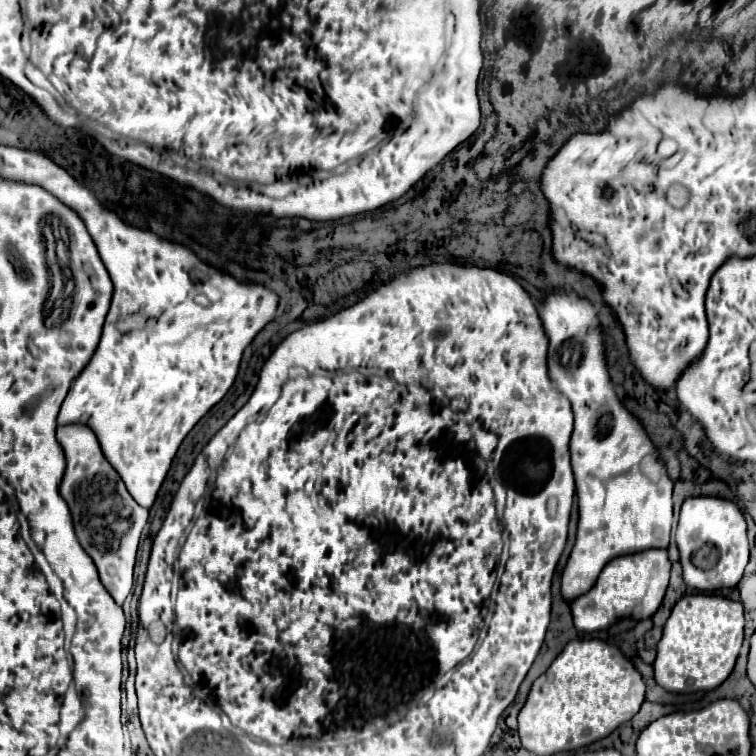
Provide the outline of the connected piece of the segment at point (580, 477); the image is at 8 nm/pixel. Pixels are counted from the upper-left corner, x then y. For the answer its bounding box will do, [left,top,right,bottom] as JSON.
[538,294,672,604]

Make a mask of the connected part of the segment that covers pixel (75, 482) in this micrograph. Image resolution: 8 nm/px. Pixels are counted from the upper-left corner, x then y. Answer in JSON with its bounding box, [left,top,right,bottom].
[56,426,148,606]

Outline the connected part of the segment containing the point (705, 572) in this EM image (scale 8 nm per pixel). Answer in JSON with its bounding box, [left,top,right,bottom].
[676,496,750,592]

